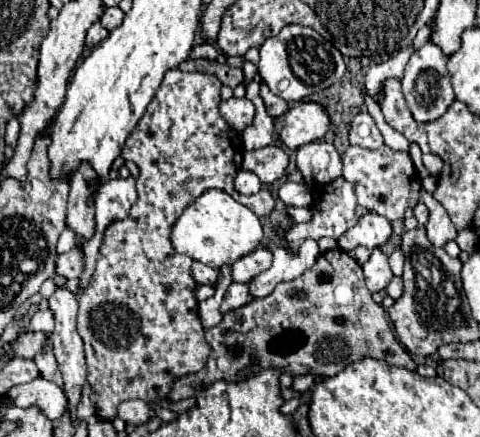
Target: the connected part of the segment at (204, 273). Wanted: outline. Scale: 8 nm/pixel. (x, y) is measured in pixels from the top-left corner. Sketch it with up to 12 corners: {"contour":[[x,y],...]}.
{"contour":[[193,263],[191,273],[197,283],[215,285],[219,271]]}

